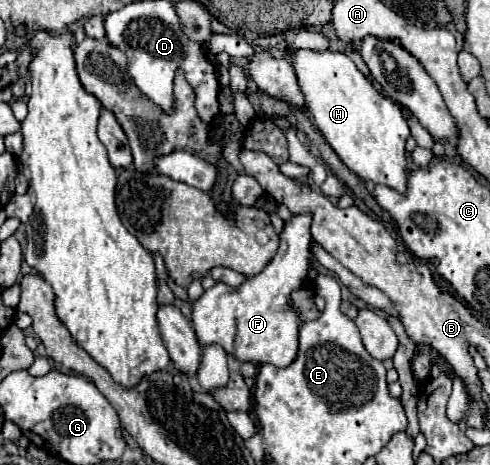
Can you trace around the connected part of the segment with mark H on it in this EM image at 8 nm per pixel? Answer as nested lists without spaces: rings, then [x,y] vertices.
[[[297,49],[291,55],[291,63],[305,95],[309,115],[339,159],[361,179],[383,183],[403,193],[407,185],[405,141],[409,137],[409,125],[401,109],[375,91],[369,79],[341,51]]]

